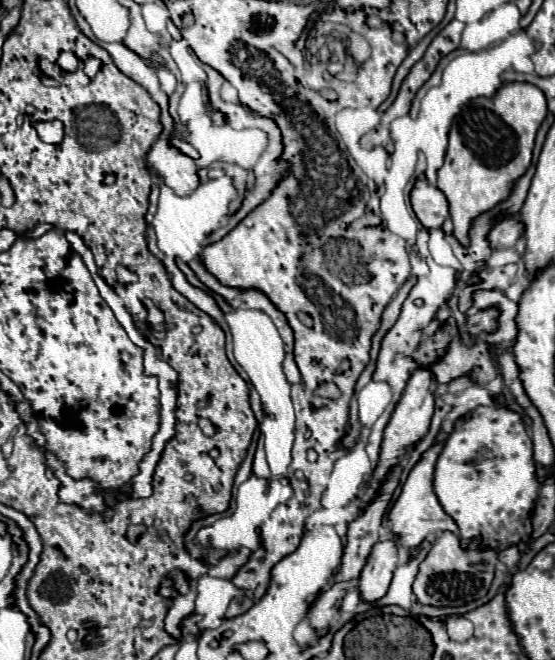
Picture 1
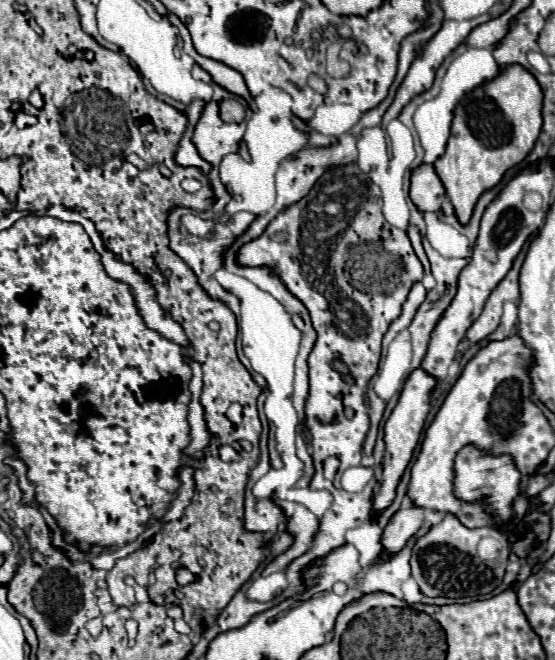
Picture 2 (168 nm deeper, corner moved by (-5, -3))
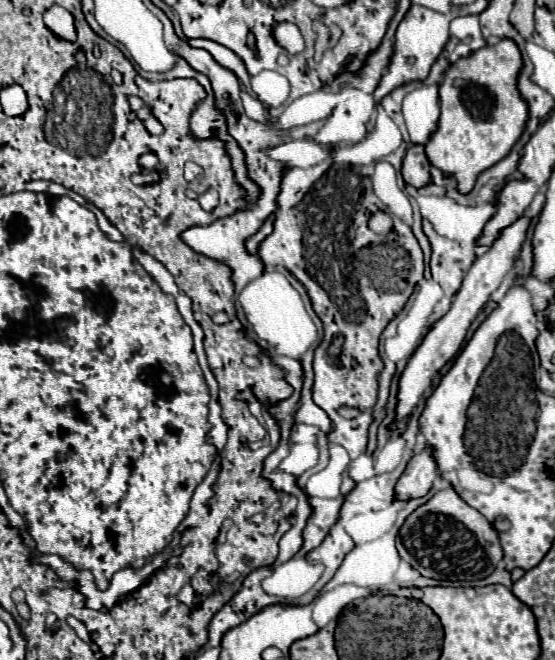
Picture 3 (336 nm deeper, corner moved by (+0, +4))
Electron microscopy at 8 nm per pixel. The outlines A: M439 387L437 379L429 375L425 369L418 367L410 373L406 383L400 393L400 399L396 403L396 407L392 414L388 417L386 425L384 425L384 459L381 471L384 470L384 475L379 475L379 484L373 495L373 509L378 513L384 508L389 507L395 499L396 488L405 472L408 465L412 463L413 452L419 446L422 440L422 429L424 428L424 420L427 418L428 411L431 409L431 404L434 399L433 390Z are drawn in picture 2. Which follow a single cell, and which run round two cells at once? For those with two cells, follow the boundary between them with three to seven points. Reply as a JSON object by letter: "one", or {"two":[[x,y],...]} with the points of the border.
{"A":"one"}

